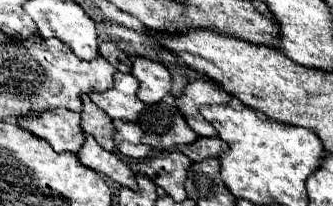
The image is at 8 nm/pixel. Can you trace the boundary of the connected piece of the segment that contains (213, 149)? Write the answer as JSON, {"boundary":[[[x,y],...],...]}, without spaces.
{"boundary":[[[199,137],[195,143],[191,145],[183,145],[179,147],[181,153],[185,153],[191,161],[203,161],[205,157],[221,157],[221,153],[225,153],[227,143],[221,141],[219,137]]]}

